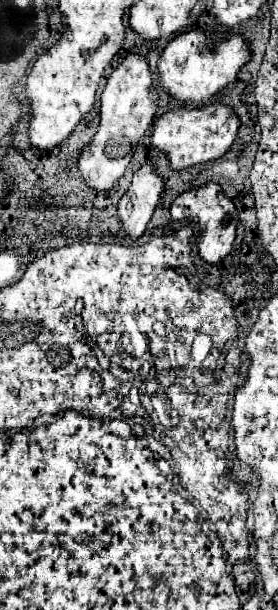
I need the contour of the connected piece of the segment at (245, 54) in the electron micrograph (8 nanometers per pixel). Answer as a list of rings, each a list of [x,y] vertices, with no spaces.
[[[190,30],[190,32],[178,34],[162,50],[158,58],[160,86],[164,92],[170,94],[170,98],[178,102],[204,106],[226,84],[234,82],[238,70],[248,62],[248,58],[250,58],[250,46],[238,34],[228,36],[226,40],[216,40],[214,36],[208,36],[206,32]]]

